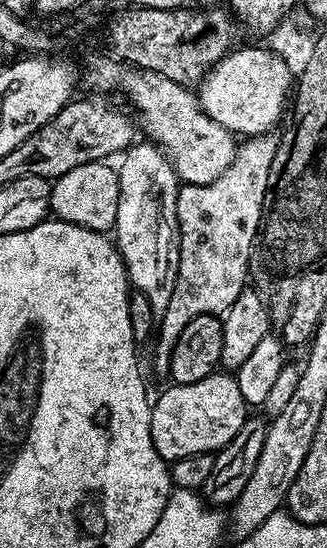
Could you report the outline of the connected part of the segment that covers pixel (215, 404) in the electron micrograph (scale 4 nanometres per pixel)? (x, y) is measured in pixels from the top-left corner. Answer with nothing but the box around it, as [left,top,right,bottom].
[150,373,248,461]

